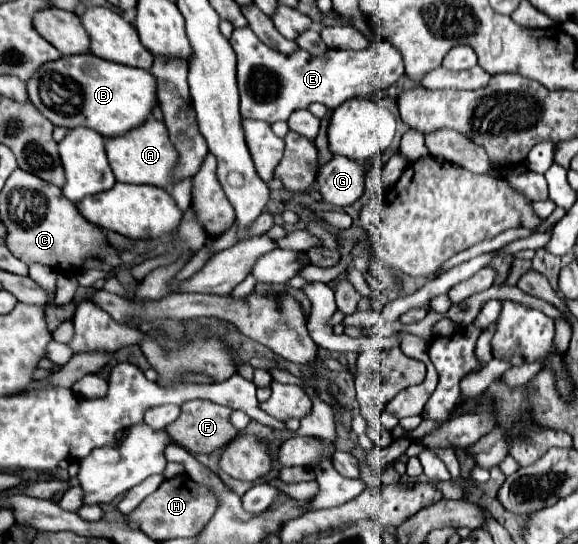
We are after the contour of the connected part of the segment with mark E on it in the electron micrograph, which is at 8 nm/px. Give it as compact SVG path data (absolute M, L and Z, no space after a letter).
M249 27L235 29L229 41L237 53L241 115L269 125L287 121L293 111L307 109L311 103L323 103L327 109L335 109L351 97L363 97L379 89L385 91L403 75L403 59L387 41L375 41L361 51L333 49L321 59L311 57L303 49L291 55L269 49Z

